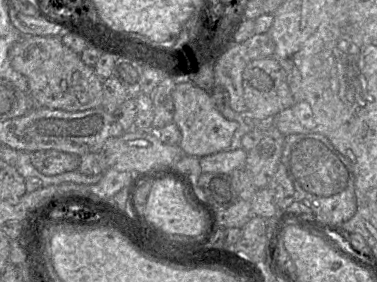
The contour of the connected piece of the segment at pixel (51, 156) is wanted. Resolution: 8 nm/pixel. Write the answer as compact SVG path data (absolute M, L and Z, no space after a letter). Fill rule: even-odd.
M56 150L30 152L32 165L43 175L54 176L78 170L80 157Z

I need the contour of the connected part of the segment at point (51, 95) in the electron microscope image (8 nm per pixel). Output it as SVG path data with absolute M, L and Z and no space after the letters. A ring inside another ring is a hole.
M21 35L9 50L12 67L24 75L35 106L66 112L81 112L102 107L103 80L67 47L60 36Z

